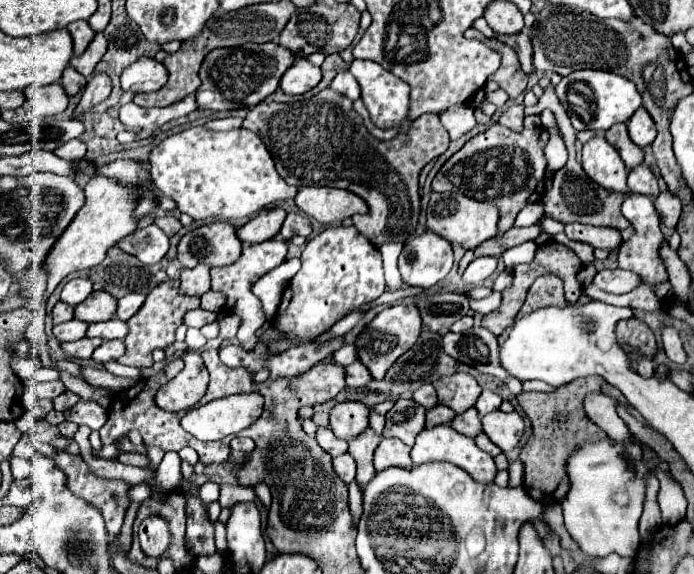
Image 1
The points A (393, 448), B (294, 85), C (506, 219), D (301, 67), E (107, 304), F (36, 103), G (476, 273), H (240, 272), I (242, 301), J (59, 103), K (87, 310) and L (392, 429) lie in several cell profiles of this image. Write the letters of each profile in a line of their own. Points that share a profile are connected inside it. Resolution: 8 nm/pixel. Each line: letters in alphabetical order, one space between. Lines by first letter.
A
B D
C
E K
F J
G
H I
L

